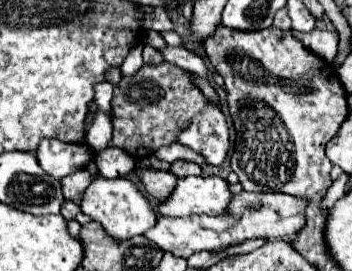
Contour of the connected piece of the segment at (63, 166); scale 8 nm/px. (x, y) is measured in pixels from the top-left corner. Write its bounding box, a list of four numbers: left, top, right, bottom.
[35,139,93,179]

